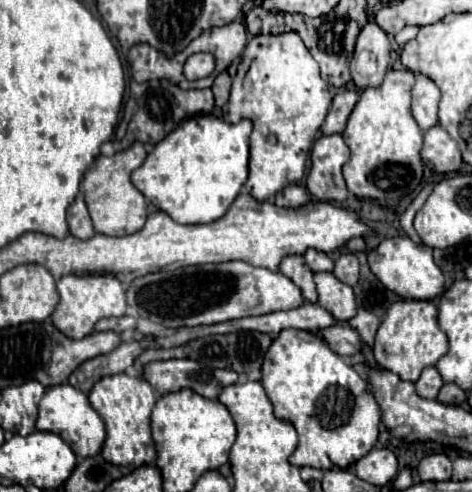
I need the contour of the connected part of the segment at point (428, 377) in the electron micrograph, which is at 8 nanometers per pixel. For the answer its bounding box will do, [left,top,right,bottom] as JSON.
[416,366,444,398]

